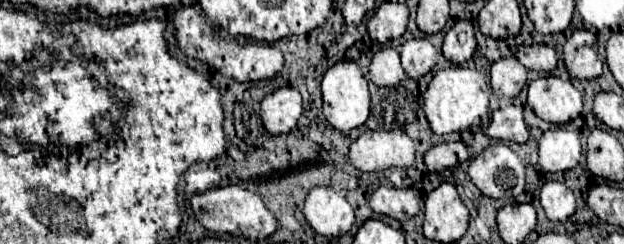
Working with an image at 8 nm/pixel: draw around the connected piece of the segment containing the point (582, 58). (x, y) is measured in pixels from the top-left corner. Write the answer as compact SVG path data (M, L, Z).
M577 30L563 46L563 60L571 78L591 80L601 74L603 62L597 54L597 38L589 30Z

